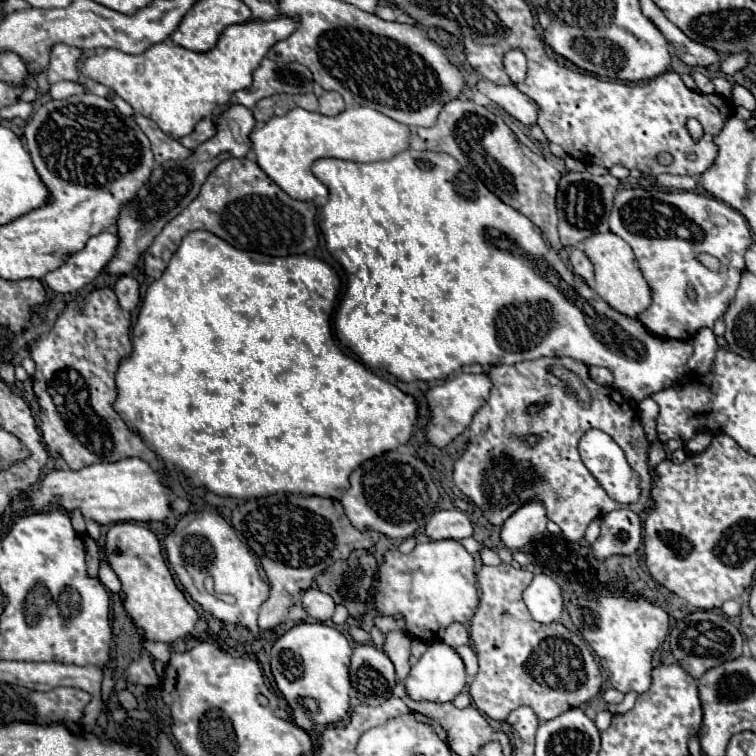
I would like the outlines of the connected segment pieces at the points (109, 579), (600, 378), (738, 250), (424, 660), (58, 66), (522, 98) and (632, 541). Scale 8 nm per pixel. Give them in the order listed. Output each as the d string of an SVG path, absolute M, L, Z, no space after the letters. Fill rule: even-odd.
M102 559L99 564L98 579L100 579L112 593L118 593L122 599L126 597L126 595L122 593L122 583L120 583L118 575L112 571L112 567L108 567L108 563L106 563L104 559Z
M590 367L590 377L598 385L612 385L612 381L614 381L612 373L608 369L604 369L604 367Z
M656 187L618 191L614 197L614 209L610 213L610 231L622 237L634 249L640 271L644 273L644 279L652 289L652 305L644 313L640 313L638 319L654 335L668 339L692 339L698 329L714 327L714 321L726 313L736 293L740 273L746 269L744 251L752 243L748 221L740 211L732 209L724 201L694 191L660 191ZM702 253L714 255L720 261L720 269L710 271L708 267L704 267L698 261L698 255ZM688 287L692 287L696 293L694 301L688 297Z
M444 643L428 645L428 651L410 669L406 683L404 683L410 699L414 699L414 701L434 701L434 703L454 701L454 697L464 689L464 685L466 685L464 663L458 657L458 653L450 645L444 645Z
M56 43L50 53L50 65L48 65L48 83L58 83L58 81L76 81L78 79L78 69L76 61L80 57L80 49Z
M482 79L476 89L480 93L484 93L486 97L490 97L494 103L498 103L502 109L506 109L512 117L516 117L522 125L526 127L532 127L538 123L538 105L524 93L520 93L516 87L500 87L500 85L494 85L492 81L486 81Z
M628 507L610 511L602 517L602 533L592 543L594 555L606 559L610 555L630 555L640 547L640 517Z

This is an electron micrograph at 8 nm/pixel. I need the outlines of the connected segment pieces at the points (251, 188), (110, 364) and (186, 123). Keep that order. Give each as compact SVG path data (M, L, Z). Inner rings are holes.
M232 157L222 161L202 185L198 197L174 217L144 253L144 271L152 279L160 279L184 235L206 229L222 237L236 249L258 251L266 255L302 255L318 245L316 205L288 197L254 159Z
M110 287L90 291L80 303L70 301L52 331L40 337L30 351L36 363L34 393L42 409L40 429L44 443L58 451L74 471L128 457L140 457L148 463L158 459L140 433L130 429L114 409L118 397L116 371L130 353L130 313L120 309Z
M278 15L276 19L270 19L270 21L260 21L260 19L252 17L244 23L226 27L224 33L220 35L218 43L214 45L214 49L210 49L208 53L194 53L194 51L188 51L188 49L172 45L172 43L156 43L140 55L128 55L118 49L106 49L104 53L92 55L84 61L82 75L88 75L96 83L110 87L116 95L120 95L124 101L128 101L136 109L136 113L152 119L168 137L180 139L180 137L192 133L194 125L200 119L212 115L218 107L226 105L230 101L230 97L234 95L234 91L246 89L252 83L252 71L256 69L256 65L260 65L260 61L268 53L268 49L274 43L278 43L280 39L286 39L288 35L292 35L298 25L300 25L300 17L290 17L290 15Z

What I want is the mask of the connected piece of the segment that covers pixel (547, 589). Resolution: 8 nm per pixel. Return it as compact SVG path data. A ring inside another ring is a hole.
M544 573L534 575L532 583L524 589L524 603L532 617L540 623L558 621L562 615L562 591L560 587Z

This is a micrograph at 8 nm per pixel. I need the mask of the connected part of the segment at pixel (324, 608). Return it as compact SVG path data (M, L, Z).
M310 587L302 595L302 607L316 621L330 621L334 615L334 599L328 593L322 593L318 587Z

